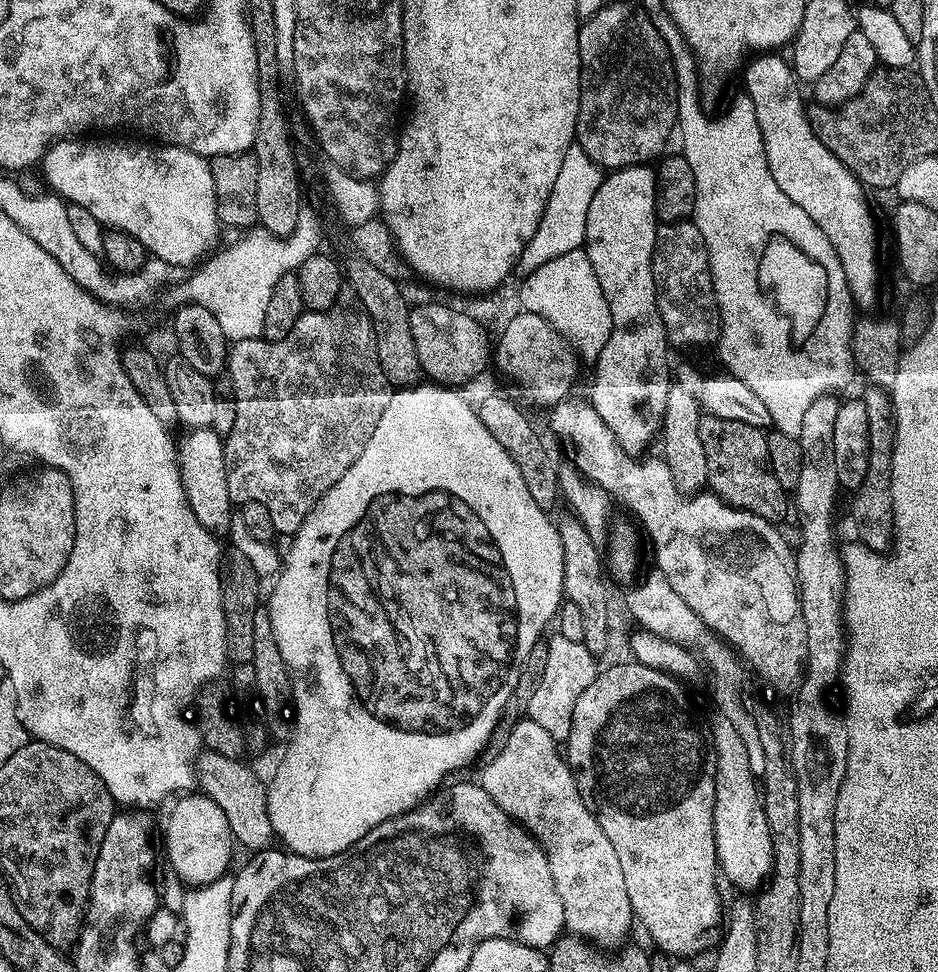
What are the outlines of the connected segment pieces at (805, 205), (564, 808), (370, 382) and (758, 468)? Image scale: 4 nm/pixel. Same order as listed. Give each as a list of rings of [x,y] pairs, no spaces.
[[[780,54],[757,55],[747,61],[742,72],[743,76],[743,91],[754,102],[754,114],[758,114],[766,162],[770,166],[774,182],[778,182],[782,194],[786,194],[790,202],[802,206],[802,210],[806,210],[806,214],[814,218],[814,226],[818,226],[818,230],[822,230],[822,234],[830,238],[830,246],[834,246],[842,262],[844,287],[851,303],[853,300],[860,308],[874,307],[876,299],[880,296],[880,252],[876,249],[876,220],[872,217],[872,208],[868,205],[867,198],[864,197],[865,185],[861,184],[860,179],[814,134],[808,121],[806,100],[800,97],[801,85],[797,81],[791,63],[785,57],[783,60]]]
[[[521,718],[513,724],[510,739],[502,752],[487,761],[489,764],[478,777],[478,783],[513,822],[521,824],[540,843],[546,862],[550,862],[550,874],[554,874],[554,886],[558,886],[558,898],[562,898],[565,929],[601,950],[616,950],[627,941],[624,939],[632,924],[634,928],[622,866],[618,862],[618,854],[614,854],[614,846],[610,846],[610,838],[606,838],[606,834],[602,834],[602,826],[598,826],[596,813],[584,803],[568,761],[561,749],[560,752],[556,749],[555,743],[553,733],[542,730],[538,722]]]
[[[337,302],[334,307],[325,312],[310,312],[305,310],[294,322],[294,330],[286,334],[286,338],[281,340],[265,340],[257,338],[254,340],[237,340],[228,349],[228,363],[226,365],[226,376],[232,379],[232,396],[236,399],[236,417],[232,420],[232,429],[226,433],[224,443],[226,474],[229,480],[229,498],[233,505],[239,506],[246,502],[262,502],[266,510],[270,510],[270,519],[274,522],[274,530],[281,537],[291,537],[302,526],[302,522],[312,513],[317,502],[322,499],[328,491],[358,462],[362,450],[366,450],[366,442],[370,442],[370,434],[374,434],[374,429],[378,426],[378,421],[382,419],[382,413],[386,411],[386,406],[390,406],[394,388],[389,384],[382,366],[378,362],[378,350],[376,349],[376,339],[372,329],[372,320],[364,313],[363,308]]]
[[[701,415],[698,422],[698,439],[706,450],[708,488],[711,495],[743,512],[754,514],[763,520],[780,522],[790,512],[790,496],[774,478],[770,466],[770,454],[766,450],[768,437],[765,429],[746,426],[746,422],[730,422],[730,418],[714,418]]]

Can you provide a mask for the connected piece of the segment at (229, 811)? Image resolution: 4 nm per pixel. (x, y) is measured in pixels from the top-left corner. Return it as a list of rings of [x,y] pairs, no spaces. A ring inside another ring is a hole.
[[[210,749],[197,753],[194,762],[194,778],[203,795],[216,801],[226,815],[233,839],[251,851],[265,849],[273,837],[269,818],[267,785],[254,774],[251,765],[245,761],[230,759]]]

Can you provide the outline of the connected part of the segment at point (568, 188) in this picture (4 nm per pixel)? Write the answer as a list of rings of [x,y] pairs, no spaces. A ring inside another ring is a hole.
[[[573,142],[566,150],[566,158],[562,158],[562,170],[558,170],[558,179],[554,181],[554,190],[550,190],[546,210],[538,222],[538,230],[534,230],[534,238],[526,242],[526,250],[522,250],[518,258],[514,269],[517,277],[534,274],[538,266],[551,262],[562,254],[570,254],[570,250],[575,248],[584,248],[586,213],[590,211],[590,202],[604,178],[605,173],[586,154],[586,150]]]

